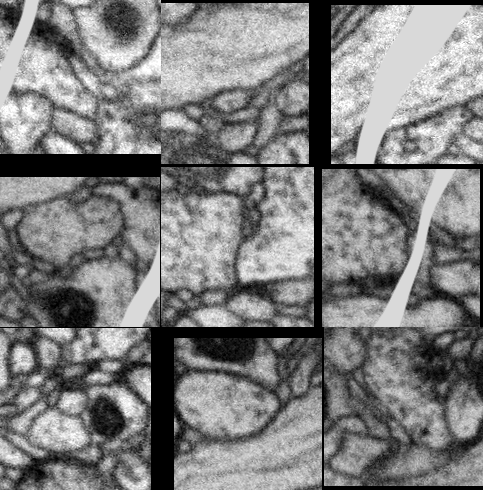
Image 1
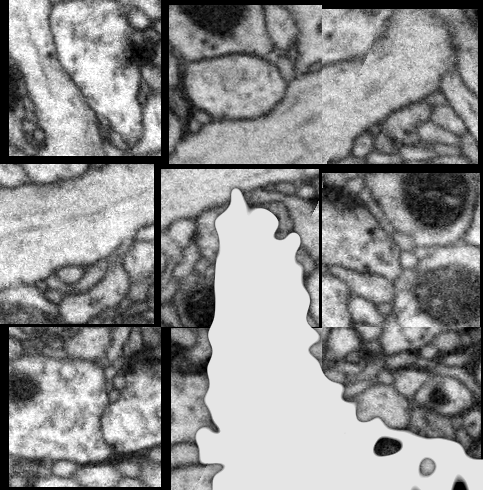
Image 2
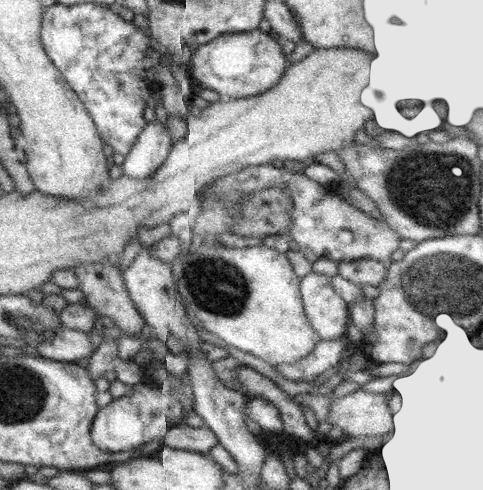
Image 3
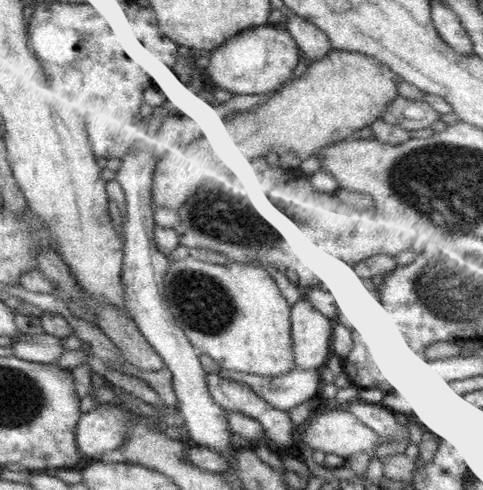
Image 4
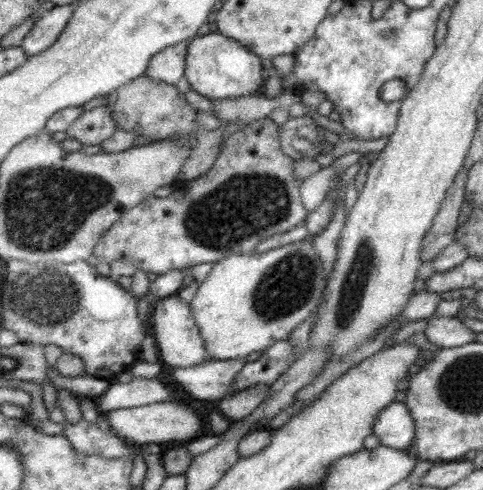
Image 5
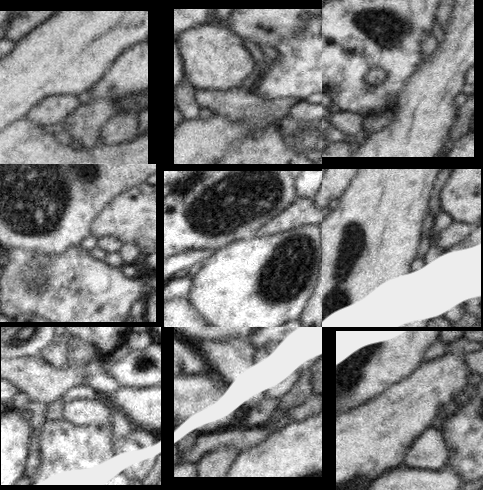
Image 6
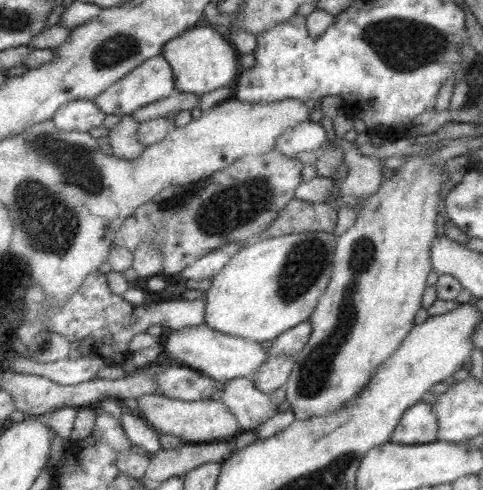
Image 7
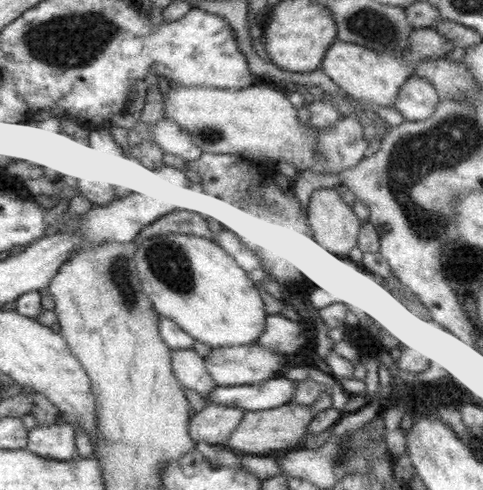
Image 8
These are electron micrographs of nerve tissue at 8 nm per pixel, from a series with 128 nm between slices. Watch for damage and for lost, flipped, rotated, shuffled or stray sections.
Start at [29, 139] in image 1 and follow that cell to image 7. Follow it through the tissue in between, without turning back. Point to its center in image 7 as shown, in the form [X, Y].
[222, 357]

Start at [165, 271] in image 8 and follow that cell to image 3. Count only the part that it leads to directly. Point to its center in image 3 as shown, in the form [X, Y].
[249, 297]

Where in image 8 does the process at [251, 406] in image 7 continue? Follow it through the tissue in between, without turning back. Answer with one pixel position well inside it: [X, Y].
[214, 424]

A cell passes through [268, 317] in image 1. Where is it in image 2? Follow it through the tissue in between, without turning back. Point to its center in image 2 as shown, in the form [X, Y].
[98, 477]

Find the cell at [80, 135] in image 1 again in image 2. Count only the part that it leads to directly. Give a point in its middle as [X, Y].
[376, 289]

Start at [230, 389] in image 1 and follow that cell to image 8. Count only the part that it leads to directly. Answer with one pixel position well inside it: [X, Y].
[299, 32]

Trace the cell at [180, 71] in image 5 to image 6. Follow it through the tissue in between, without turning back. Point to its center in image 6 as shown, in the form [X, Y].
[136, 69]

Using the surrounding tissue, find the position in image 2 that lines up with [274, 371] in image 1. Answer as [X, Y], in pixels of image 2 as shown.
[279, 53]

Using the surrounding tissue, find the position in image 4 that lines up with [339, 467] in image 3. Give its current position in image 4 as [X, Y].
[331, 488]

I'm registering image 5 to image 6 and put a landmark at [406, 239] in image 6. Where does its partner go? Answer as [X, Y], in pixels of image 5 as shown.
[418, 254]

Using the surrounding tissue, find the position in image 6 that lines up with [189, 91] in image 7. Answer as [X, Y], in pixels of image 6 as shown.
[195, 85]

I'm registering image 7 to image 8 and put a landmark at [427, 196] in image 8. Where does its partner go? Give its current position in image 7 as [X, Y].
[57, 200]

